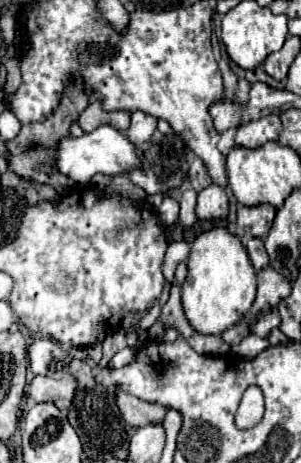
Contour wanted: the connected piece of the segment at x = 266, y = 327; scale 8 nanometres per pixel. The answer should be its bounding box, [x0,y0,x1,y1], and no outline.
[254,311,280,339]

